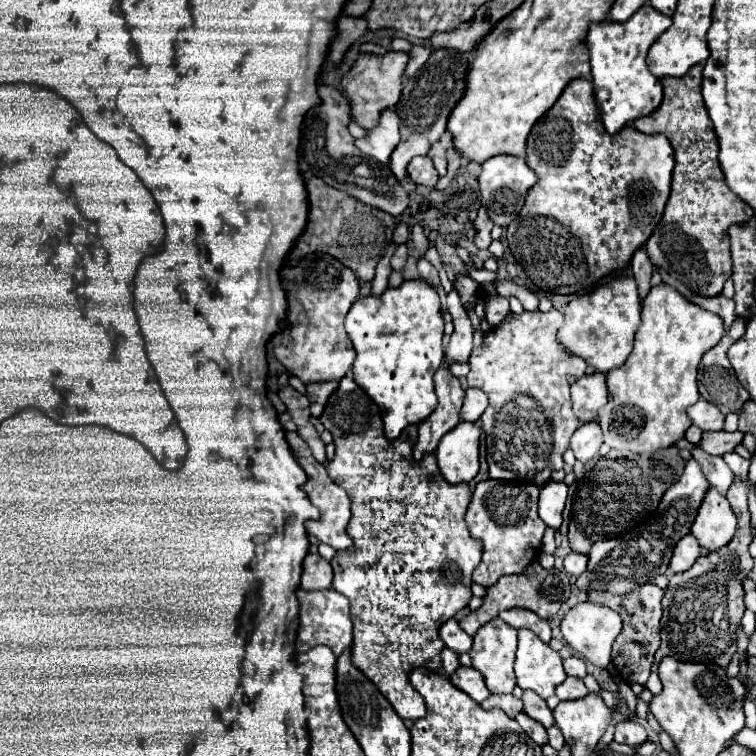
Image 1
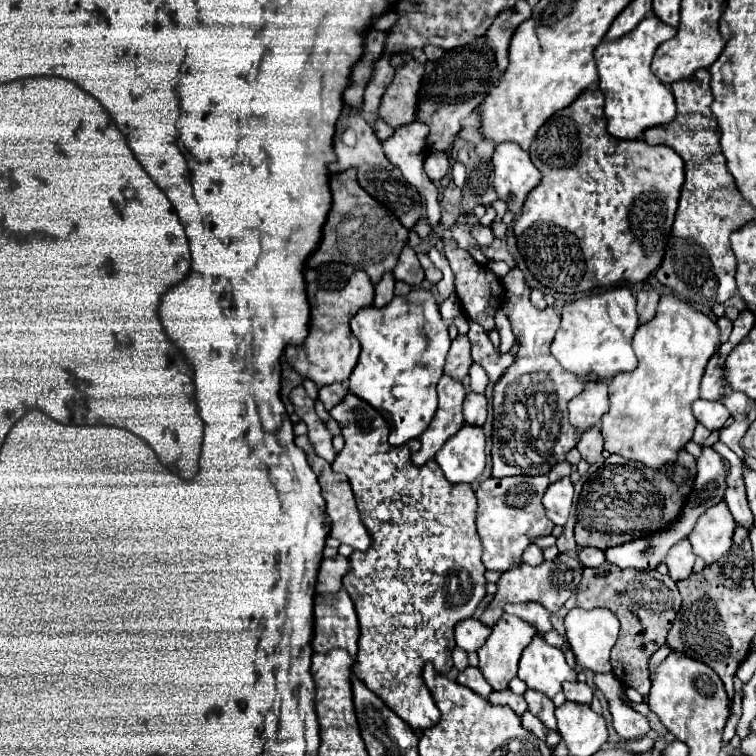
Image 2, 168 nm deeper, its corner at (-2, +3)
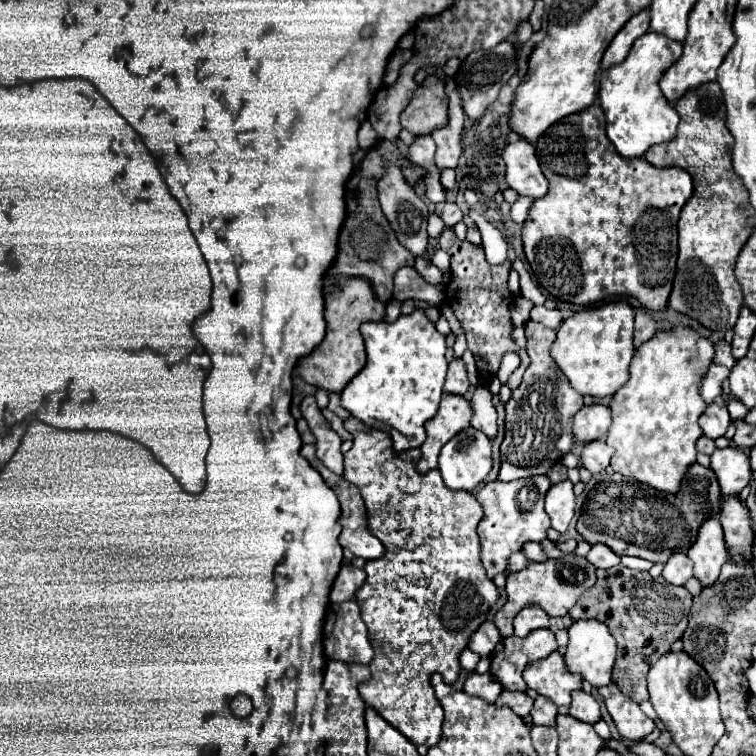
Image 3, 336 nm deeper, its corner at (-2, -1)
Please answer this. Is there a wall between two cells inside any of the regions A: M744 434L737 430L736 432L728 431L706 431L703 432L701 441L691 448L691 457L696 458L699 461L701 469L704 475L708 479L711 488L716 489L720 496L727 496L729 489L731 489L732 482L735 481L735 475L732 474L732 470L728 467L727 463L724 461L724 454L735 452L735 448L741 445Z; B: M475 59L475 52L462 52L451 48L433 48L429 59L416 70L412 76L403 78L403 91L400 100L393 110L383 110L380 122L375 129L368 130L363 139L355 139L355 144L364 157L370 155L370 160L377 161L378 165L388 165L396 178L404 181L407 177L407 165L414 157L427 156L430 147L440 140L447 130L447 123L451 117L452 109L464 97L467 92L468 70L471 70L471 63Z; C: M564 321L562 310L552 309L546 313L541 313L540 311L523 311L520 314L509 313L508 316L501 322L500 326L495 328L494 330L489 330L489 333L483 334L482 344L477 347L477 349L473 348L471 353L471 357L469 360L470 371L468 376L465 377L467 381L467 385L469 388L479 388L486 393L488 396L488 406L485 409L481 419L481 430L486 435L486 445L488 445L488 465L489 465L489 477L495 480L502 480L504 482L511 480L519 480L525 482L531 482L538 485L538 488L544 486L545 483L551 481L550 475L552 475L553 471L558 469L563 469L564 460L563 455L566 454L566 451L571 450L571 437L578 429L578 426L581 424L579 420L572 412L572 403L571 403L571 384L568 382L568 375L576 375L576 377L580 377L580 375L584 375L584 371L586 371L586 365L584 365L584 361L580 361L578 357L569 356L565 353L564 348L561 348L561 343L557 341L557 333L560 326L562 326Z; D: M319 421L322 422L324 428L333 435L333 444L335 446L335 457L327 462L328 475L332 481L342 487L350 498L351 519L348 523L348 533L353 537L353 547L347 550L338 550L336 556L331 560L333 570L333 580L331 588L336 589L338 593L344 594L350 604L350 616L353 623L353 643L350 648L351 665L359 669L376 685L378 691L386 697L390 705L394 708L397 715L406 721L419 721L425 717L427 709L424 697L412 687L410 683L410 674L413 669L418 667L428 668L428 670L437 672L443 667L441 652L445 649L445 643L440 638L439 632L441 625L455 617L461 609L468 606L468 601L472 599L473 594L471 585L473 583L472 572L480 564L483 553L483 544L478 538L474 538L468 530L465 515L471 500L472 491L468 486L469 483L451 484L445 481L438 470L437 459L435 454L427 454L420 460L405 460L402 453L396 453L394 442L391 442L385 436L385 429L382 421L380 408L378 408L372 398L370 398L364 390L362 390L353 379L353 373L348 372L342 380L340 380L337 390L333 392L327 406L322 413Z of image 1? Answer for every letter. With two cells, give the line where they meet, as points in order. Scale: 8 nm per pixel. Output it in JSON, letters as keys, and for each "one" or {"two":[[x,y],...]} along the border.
{"A":{"two":[[695,446],[713,455],[722,456]]},"B":{"two":[[392,110],[400,121],[400,139],[391,152],[388,165]]},"C":"one","D":"one"}

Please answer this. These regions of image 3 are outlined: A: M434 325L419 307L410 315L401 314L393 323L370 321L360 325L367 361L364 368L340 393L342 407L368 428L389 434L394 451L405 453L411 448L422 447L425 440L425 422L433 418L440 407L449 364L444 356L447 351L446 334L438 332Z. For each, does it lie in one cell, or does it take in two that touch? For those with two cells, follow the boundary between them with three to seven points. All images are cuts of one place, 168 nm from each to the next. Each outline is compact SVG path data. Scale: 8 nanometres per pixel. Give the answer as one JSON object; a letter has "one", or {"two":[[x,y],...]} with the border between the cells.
{"A":"one"}

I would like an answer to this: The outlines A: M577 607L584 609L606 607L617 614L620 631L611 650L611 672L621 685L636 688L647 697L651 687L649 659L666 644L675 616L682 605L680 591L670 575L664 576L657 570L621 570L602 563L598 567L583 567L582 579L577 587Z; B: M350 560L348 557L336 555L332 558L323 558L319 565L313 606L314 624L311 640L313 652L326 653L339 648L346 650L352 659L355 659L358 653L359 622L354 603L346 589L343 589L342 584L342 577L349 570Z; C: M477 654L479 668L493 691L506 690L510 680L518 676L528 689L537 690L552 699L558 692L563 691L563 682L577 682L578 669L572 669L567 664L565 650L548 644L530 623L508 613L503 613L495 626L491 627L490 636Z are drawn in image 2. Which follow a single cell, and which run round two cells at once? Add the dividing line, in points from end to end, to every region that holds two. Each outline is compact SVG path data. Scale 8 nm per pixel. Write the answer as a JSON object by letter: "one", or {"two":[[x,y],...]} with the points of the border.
{"A":"one","B":{"two":[[342,589],[333,592],[315,593]]},"C":{"two":[[536,634],[521,651],[516,671],[517,675]]}}

